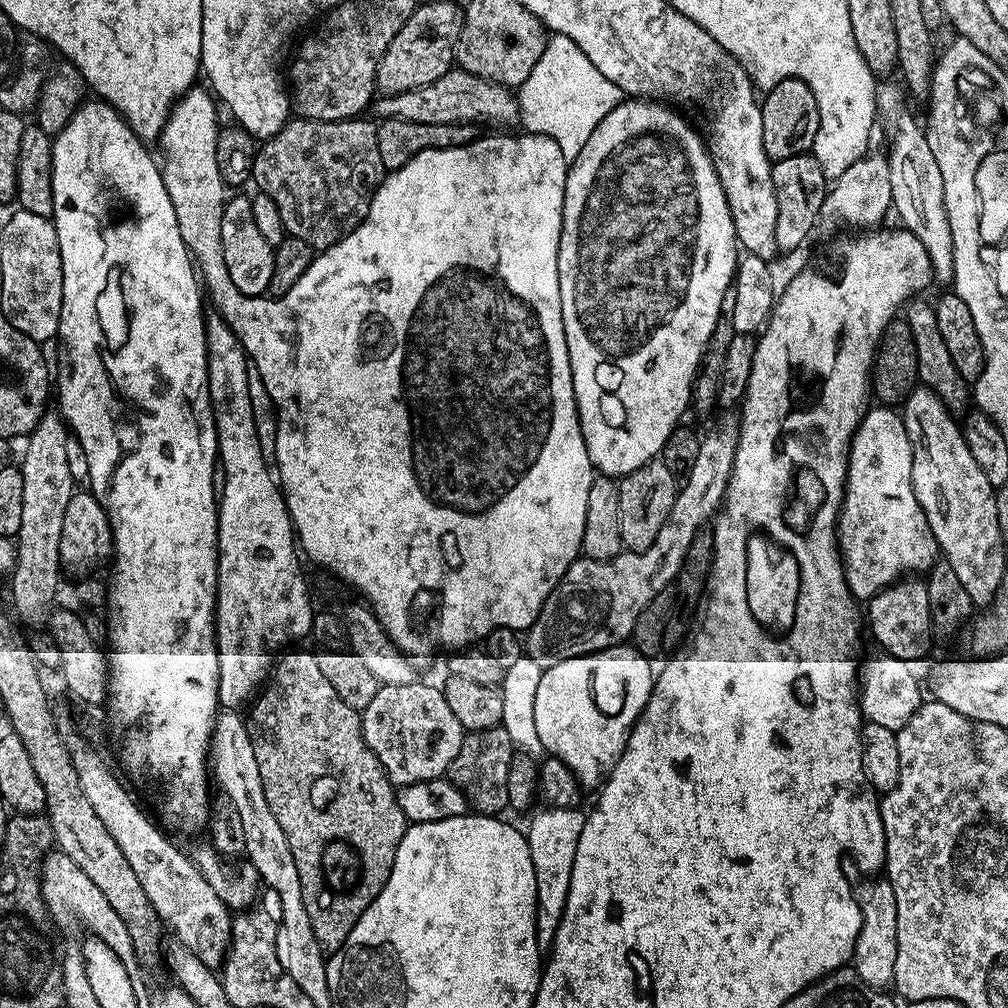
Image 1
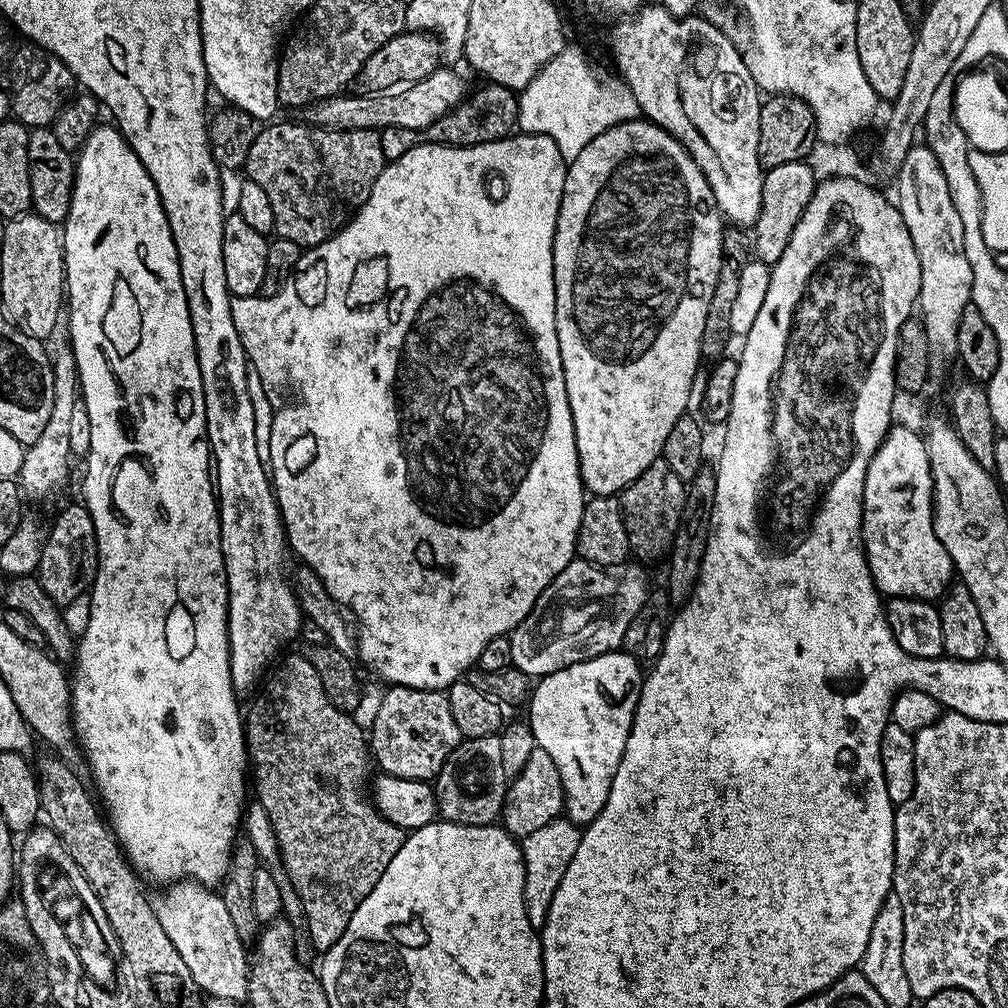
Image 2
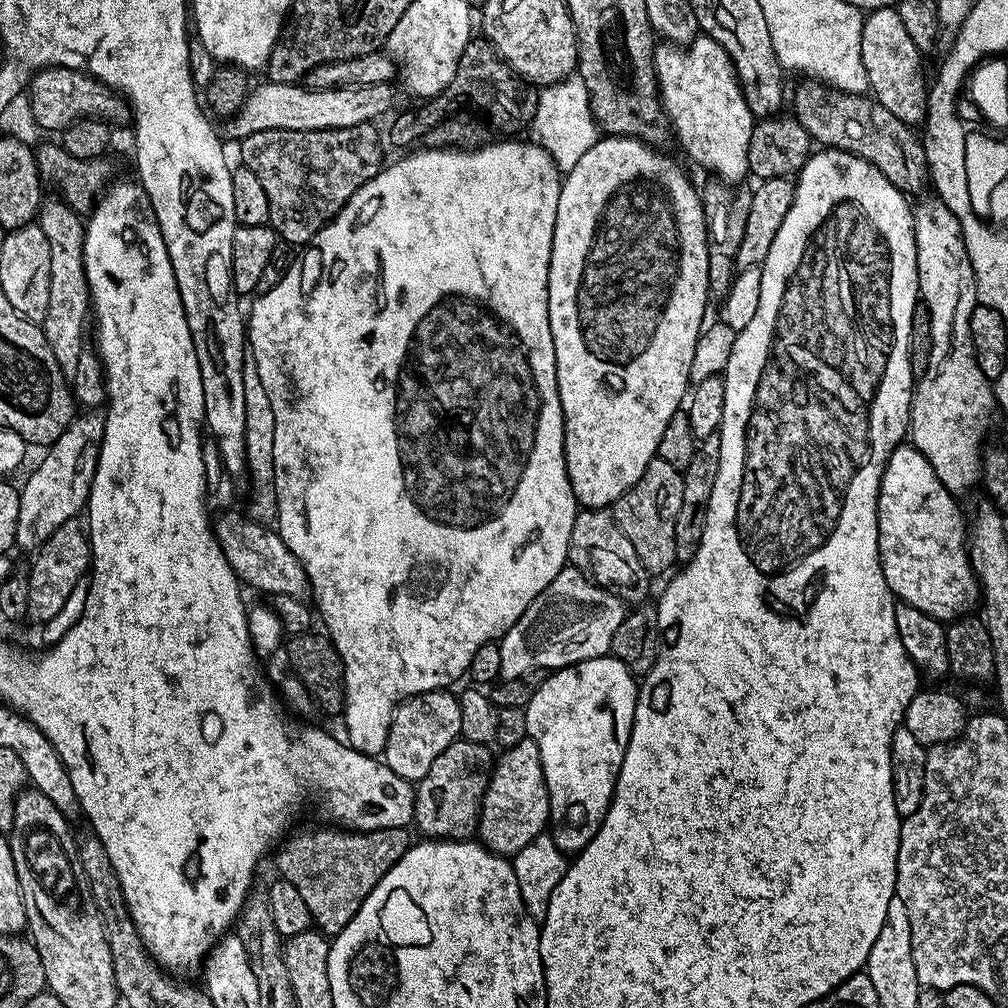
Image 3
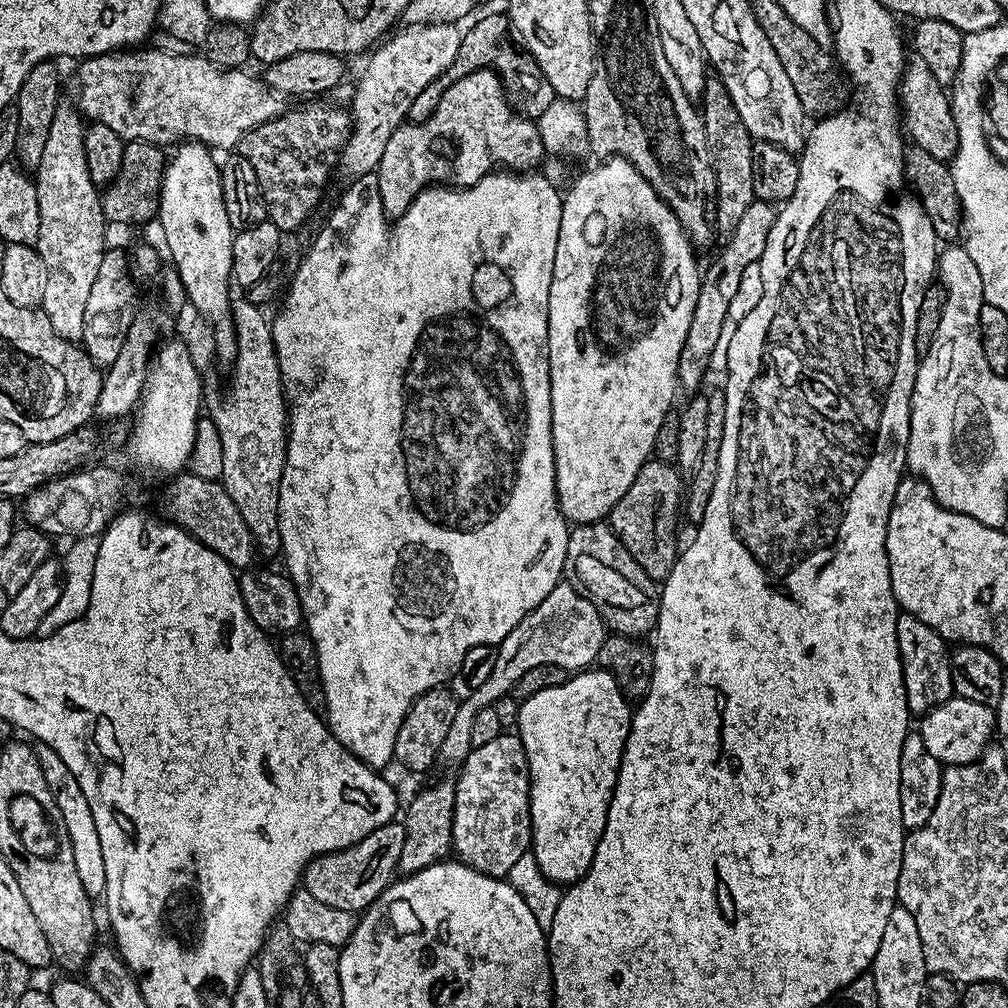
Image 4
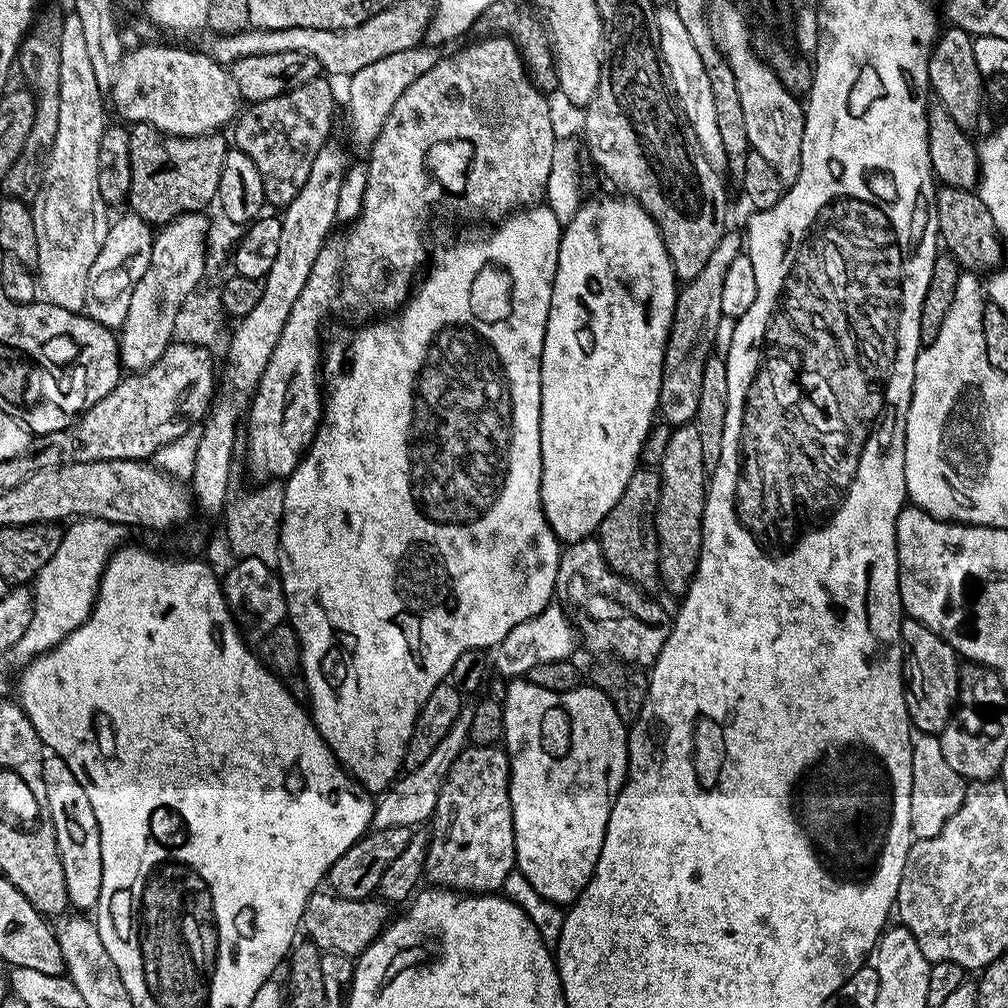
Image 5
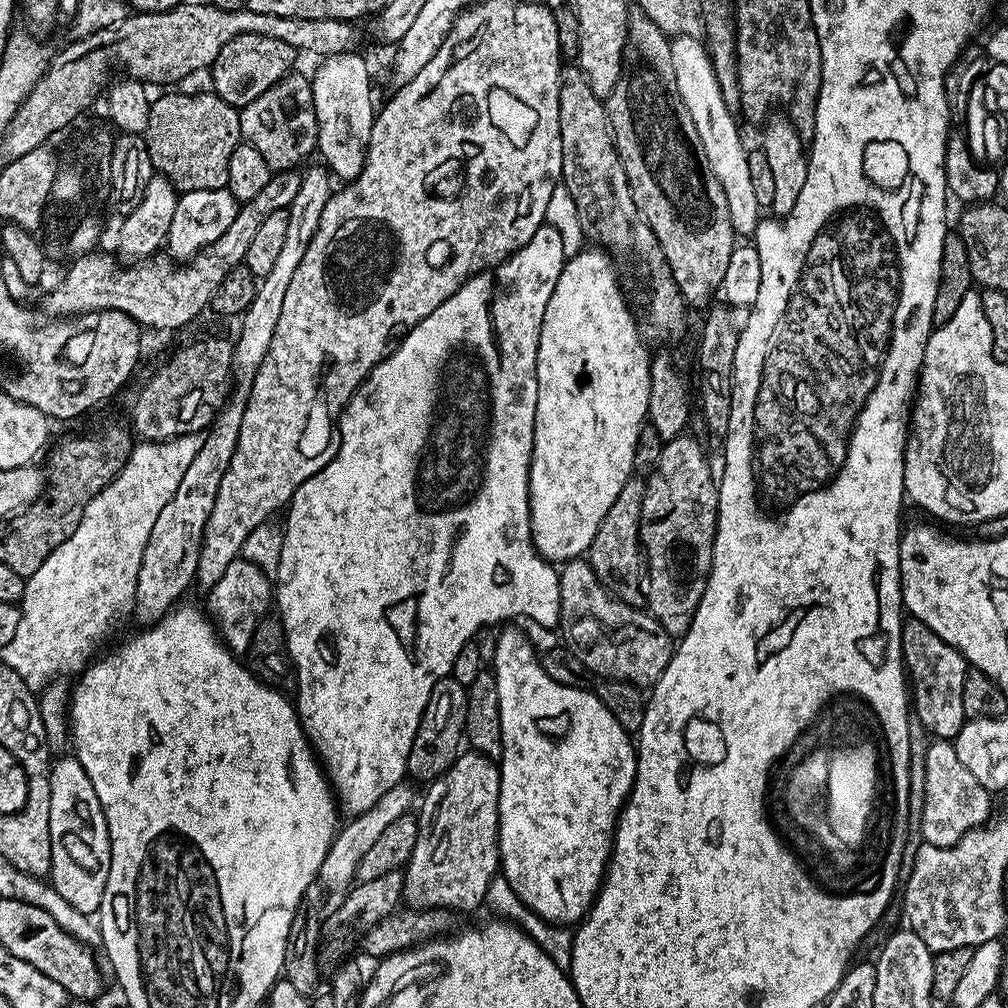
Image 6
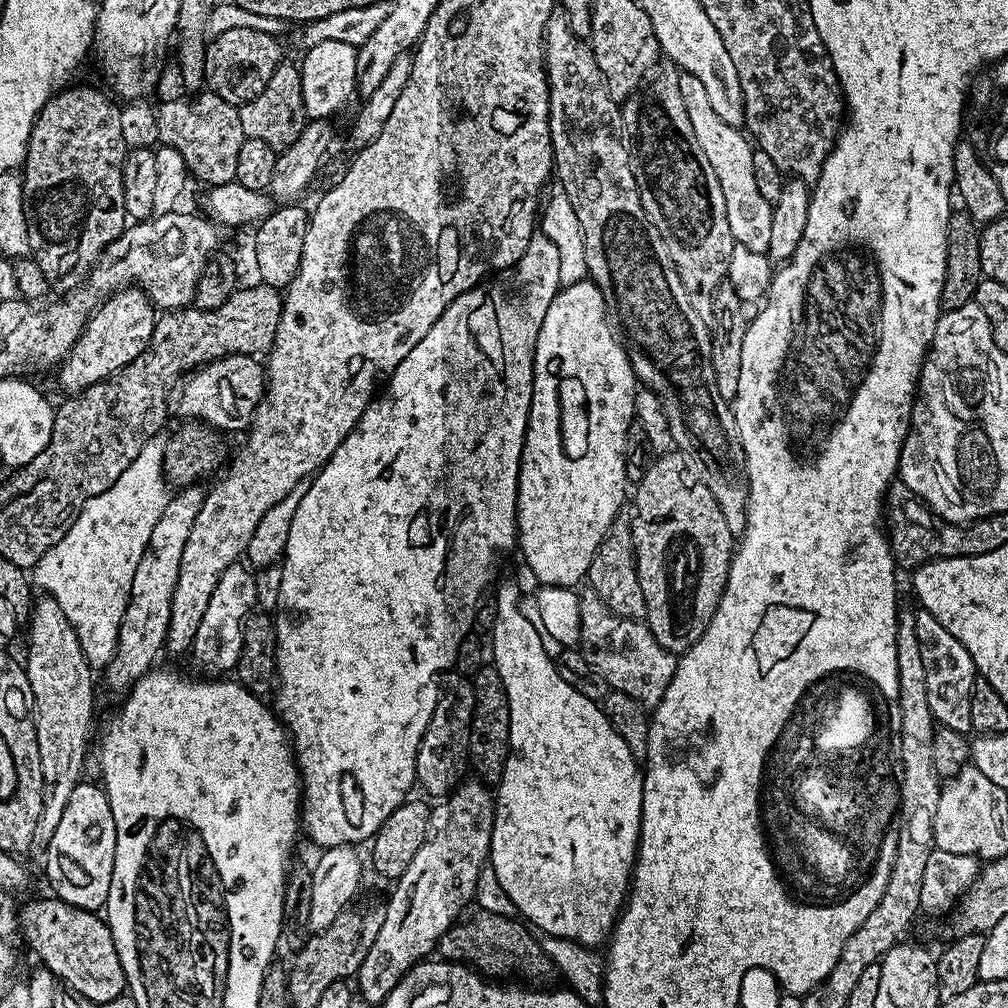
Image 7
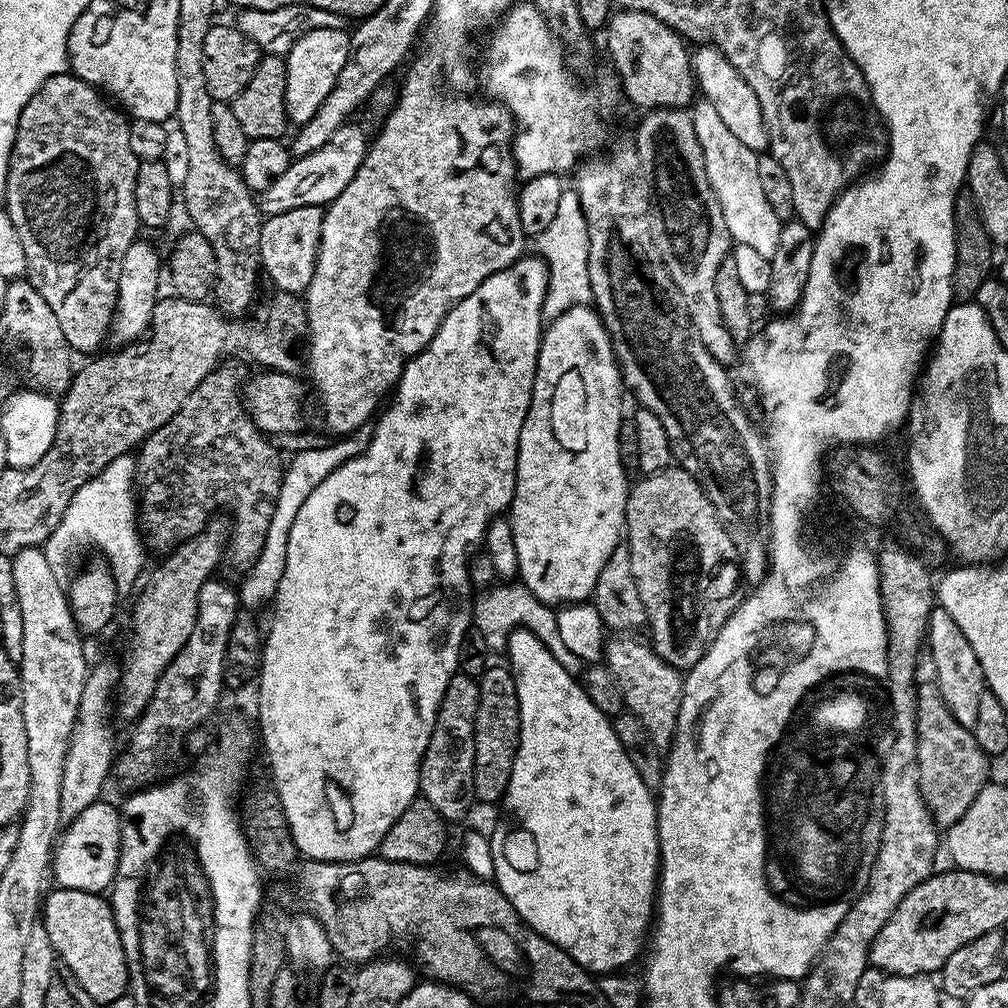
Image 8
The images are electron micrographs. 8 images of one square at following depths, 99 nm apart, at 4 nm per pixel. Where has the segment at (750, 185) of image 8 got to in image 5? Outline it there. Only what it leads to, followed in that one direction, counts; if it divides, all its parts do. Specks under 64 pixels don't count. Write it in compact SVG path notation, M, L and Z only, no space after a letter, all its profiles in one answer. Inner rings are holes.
M663 6L656 9L658 22L658 38L660 39L660 53L666 62L666 70L670 70L670 82L674 86L677 98L680 99L680 108L686 114L698 144L706 154L706 162L718 170L727 169L728 159L726 150L722 146L722 133L718 131L718 117L714 107L714 93L710 90L710 81L706 75L706 66L702 66L702 58L698 54L694 42L690 42L690 34L686 25L676 13L675 7Z

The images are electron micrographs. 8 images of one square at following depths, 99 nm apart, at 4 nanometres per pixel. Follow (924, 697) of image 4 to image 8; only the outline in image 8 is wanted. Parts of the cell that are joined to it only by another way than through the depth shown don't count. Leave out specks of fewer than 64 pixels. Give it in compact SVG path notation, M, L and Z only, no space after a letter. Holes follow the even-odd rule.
M939 606L933 607L928 619L926 648L934 662L936 685L942 694L942 702L946 702L950 714L954 714L962 726L971 729L978 715L982 694L986 690L982 666L978 662L978 654L974 654L974 646L966 642L966 634L962 634L958 628L958 622L954 622L954 618Z

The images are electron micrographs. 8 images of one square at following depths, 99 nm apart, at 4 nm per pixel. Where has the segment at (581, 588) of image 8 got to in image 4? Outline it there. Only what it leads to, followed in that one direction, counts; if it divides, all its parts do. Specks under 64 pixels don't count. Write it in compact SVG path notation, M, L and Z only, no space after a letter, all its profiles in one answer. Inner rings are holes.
M613 156L600 162L597 168L592 168L589 172L584 172L572 184L569 192L565 191L562 196L562 222L558 226L558 246L554 250L554 274L550 282L550 302L548 303L548 373L550 374L550 406L552 407L552 445L554 446L554 470L556 471L556 497L560 503L560 509L565 520L573 525L577 524L595 524L603 521L611 512L612 507L618 502L618 498L622 498L622 494L626 494L626 490L630 490L630 482L634 482L634 477L638 475L638 470L642 470L642 466L653 455L652 447L654 446L654 438L658 438L658 426L662 426L662 422L666 418L666 414L673 411L674 404L672 399L678 393L678 358L682 354L682 346L686 342L686 330L690 330L690 318L694 316L694 302L697 301L698 286L702 275L701 265L696 265L697 253L694 251L694 245L688 240L688 236L684 233L683 226L678 222L678 218L670 210L670 206L666 206L666 202L662 202L662 198L654 190L654 186L650 186L650 182L646 182L646 178L642 178L642 174L638 174L638 170L634 170L629 160L625 160L622 156Z

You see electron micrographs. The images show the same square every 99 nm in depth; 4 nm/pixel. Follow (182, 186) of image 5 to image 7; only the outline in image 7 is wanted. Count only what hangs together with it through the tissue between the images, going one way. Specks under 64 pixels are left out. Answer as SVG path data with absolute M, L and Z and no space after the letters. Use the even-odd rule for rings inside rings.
M207 90L180 116L180 104L176 100L168 100L158 108L159 143L176 148L182 154L189 173L202 180L206 186L231 184L236 179L238 170L238 150L242 150L245 134L242 130L240 109L235 104L218 98L218 94Z

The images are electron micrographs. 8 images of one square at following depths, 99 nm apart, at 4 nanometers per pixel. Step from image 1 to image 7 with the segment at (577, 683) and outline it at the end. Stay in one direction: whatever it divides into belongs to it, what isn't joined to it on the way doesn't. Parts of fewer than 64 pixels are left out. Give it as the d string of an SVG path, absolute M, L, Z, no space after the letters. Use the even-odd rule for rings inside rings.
M504 580L498 584L499 582L494 588L497 598L497 618L490 635L490 660L498 670L502 678L502 686L506 690L510 710L510 742L506 770L502 774L500 783L494 788L490 867L494 870L494 874L498 874L498 882L502 882L502 890L506 890L510 902L514 902L517 913L533 929L541 928L544 936L566 938L595 949L596 944L603 945L611 937L612 930L616 927L616 919L620 917L632 887L632 865L636 862L636 846L640 843L642 822L642 790L644 789L642 768L634 758L634 754L630 754L630 746L622 742L618 730L614 730L614 726L606 718L603 707L597 701L586 698L586 694L578 694L578 690L574 690L574 686L570 686L570 682L565 682L562 674L558 674L556 661L550 655L549 649L544 646L541 629L533 626L530 618L522 614L520 602L524 593L521 592L519 584L514 580Z

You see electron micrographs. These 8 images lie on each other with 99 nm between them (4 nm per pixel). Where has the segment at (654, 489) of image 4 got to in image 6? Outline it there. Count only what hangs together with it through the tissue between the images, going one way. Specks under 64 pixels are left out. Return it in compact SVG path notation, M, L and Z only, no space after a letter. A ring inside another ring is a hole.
M629 478L618 498L614 498L614 506L606 510L606 518L602 518L602 526L598 526L598 534L594 534L594 542L586 553L588 564L602 587L635 608L644 608L646 604L646 561L640 543L640 511L645 494L645 481Z

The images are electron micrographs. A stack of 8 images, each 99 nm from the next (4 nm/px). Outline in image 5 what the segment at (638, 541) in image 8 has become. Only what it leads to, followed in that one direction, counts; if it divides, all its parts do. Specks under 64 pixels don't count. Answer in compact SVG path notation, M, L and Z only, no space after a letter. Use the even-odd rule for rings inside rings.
M695 423L682 424L673 427L670 434L670 446L666 446L666 458L662 458L662 462L658 465L660 473L660 497L658 498L658 510L656 511L656 537L658 538L658 546L660 547L660 582L663 591L666 593L673 592L676 598L683 597L687 592L690 582L694 578L694 574L698 570L698 558L702 550L702 522L704 521L704 498L708 495L708 481L710 479L709 473L704 471L704 463L702 462L702 441L698 435Z

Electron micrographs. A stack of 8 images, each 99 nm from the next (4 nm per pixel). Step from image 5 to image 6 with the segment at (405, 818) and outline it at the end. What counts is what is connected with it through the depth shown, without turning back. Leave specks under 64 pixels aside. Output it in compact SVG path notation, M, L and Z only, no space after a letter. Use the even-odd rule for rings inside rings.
M402 782L398 786L394 786L390 790L386 790L386 794L382 794L382 798L378 798L378 802L370 808L370 810L349 819L348 825L341 827L337 831L335 839L332 840L330 850L326 854L326 858L320 867L318 877L319 883L325 884L332 892L343 893L345 890L353 887L356 880L356 871L362 862L362 858L366 855L366 850L370 850L370 846L374 846L374 842L378 842L378 837L390 827L390 825L403 816L409 815L413 811L414 805L418 800L418 792L411 788L413 785L408 782Z

